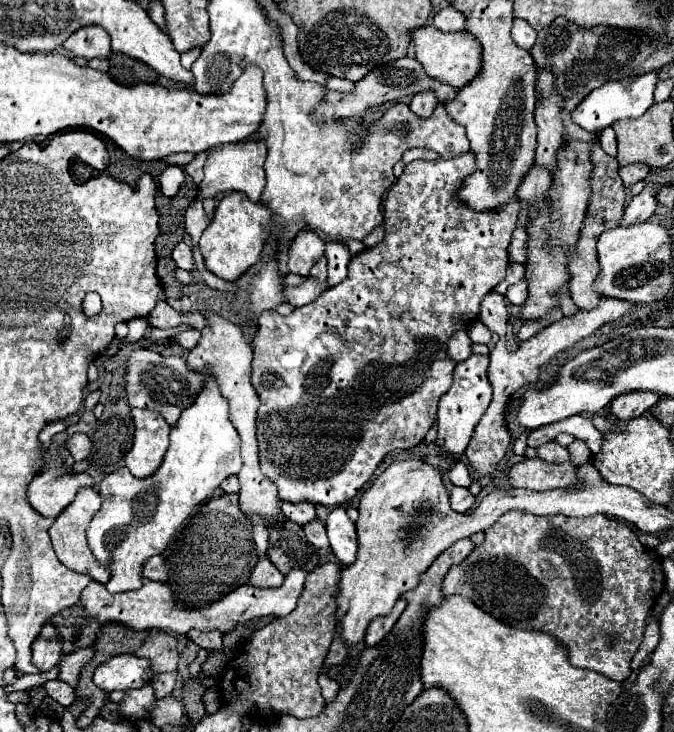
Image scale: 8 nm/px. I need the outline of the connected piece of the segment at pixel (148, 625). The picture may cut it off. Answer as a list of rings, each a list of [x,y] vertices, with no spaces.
[[[292,569],[282,587],[276,589],[258,589],[250,583],[234,589],[232,593],[224,595],[220,601],[214,601],[212,605],[206,605],[204,609],[184,609],[184,605],[176,605],[176,599],[172,595],[172,589],[164,583],[158,581],[150,581],[144,579],[142,587],[138,591],[128,591],[128,593],[118,593],[112,595],[106,591],[106,587],[98,581],[90,581],[90,585],[82,591],[82,603],[84,609],[90,617],[96,617],[102,623],[114,621],[114,623],[122,623],[126,627],[132,627],[136,631],[144,631],[144,629],[164,629],[164,631],[172,631],[178,635],[188,635],[188,631],[196,629],[196,631],[220,631],[222,635],[228,631],[234,631],[238,625],[244,627],[254,627],[256,621],[260,619],[280,619],[286,617],[294,607],[296,601],[302,593],[306,581],[306,573],[302,569]]]

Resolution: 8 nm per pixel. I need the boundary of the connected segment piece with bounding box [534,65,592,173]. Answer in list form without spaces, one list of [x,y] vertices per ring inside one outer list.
[[[548,65],[540,69],[536,89],[538,89],[538,103],[536,103],[536,111],[534,111],[534,121],[538,127],[536,163],[548,167],[554,173],[556,171],[556,149],[560,147],[560,143],[564,143],[568,137],[572,137],[572,141],[588,141],[588,139],[592,139],[592,133],[584,131],[582,127],[576,127],[570,119],[570,113],[564,111],[564,101],[560,101],[560,95],[554,89],[554,75]]]

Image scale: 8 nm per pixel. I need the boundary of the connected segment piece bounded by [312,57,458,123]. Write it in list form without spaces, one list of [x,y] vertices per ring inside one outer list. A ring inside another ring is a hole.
[[[402,57],[398,61],[392,61],[390,65],[386,65],[384,69],[374,69],[372,73],[368,73],[362,81],[358,81],[354,85],[352,93],[338,93],[338,91],[328,91],[328,95],[324,97],[324,103],[320,103],[320,109],[316,109],[316,113],[312,115],[314,121],[326,123],[328,119],[338,119],[338,117],[354,117],[362,111],[366,111],[368,107],[374,105],[386,105],[386,103],[398,103],[408,95],[414,93],[422,93],[422,91],[434,91],[436,93],[436,103],[438,105],[446,105],[448,101],[452,101],[452,97],[456,97],[458,89],[452,85],[444,85],[442,81],[436,81],[434,77],[428,77],[422,69],[422,65],[416,59],[410,57]]]

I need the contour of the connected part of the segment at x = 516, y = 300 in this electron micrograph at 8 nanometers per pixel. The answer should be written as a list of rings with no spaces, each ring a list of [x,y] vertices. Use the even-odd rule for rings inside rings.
[[[522,279],[522,281],[518,281],[516,285],[508,287],[506,297],[508,297],[510,303],[516,305],[516,307],[524,305],[524,301],[526,301],[526,297],[528,297],[528,285],[526,285],[526,279]]]

